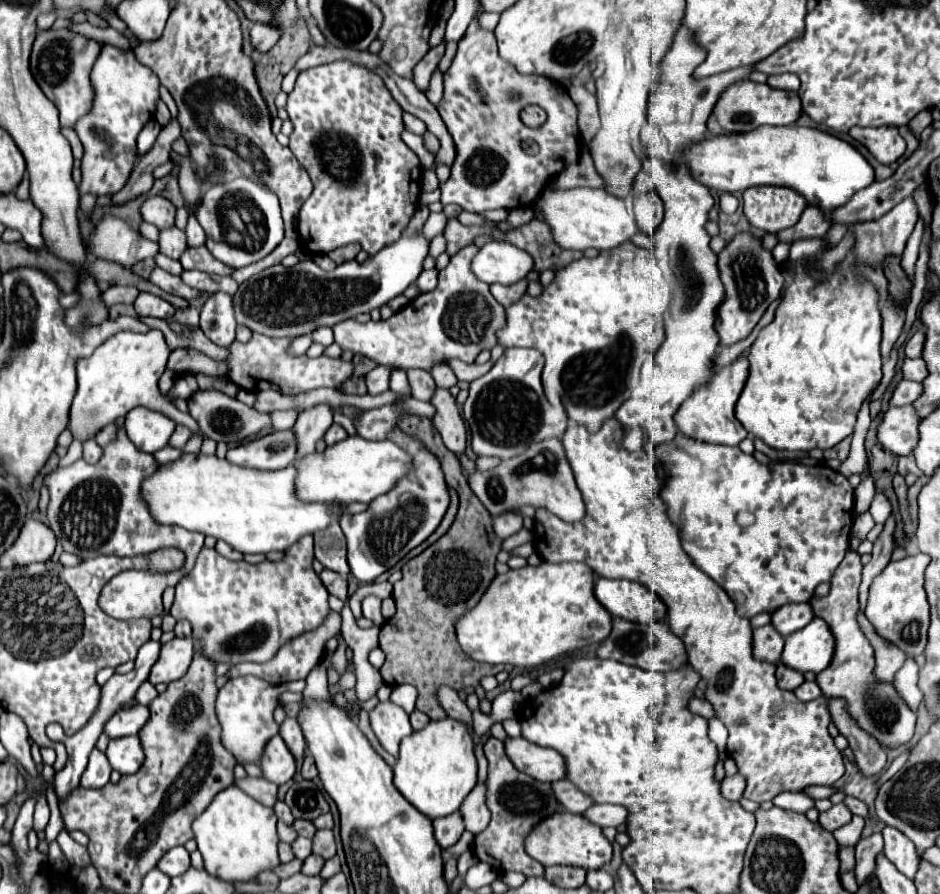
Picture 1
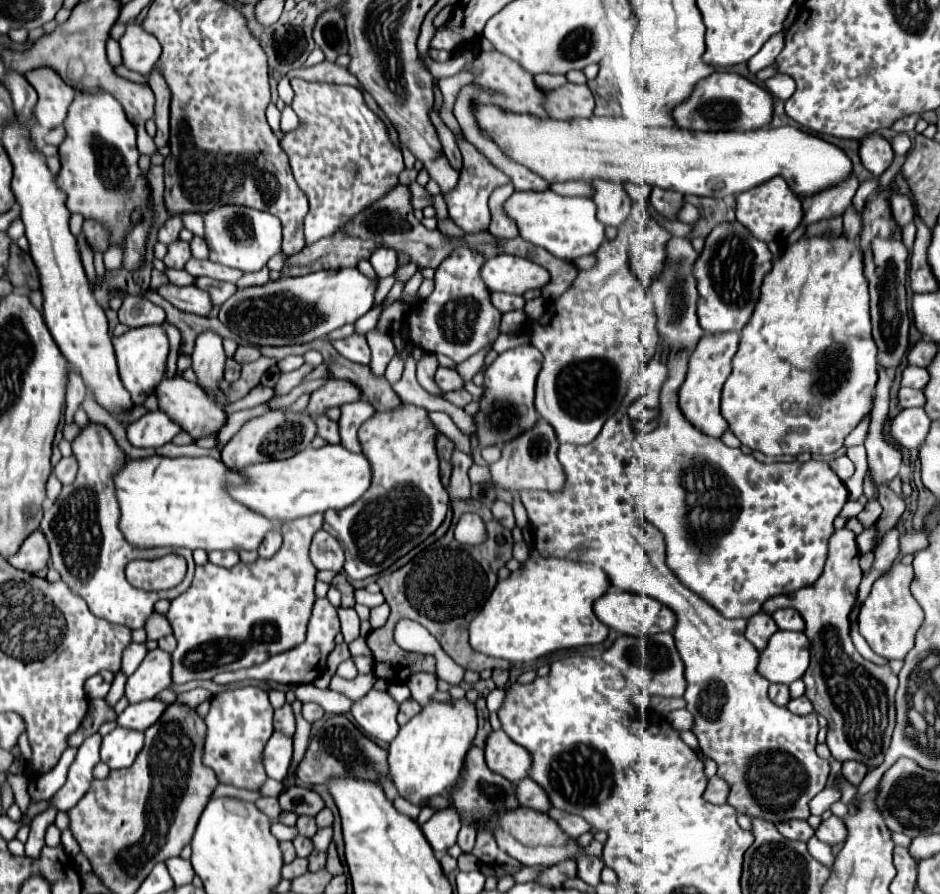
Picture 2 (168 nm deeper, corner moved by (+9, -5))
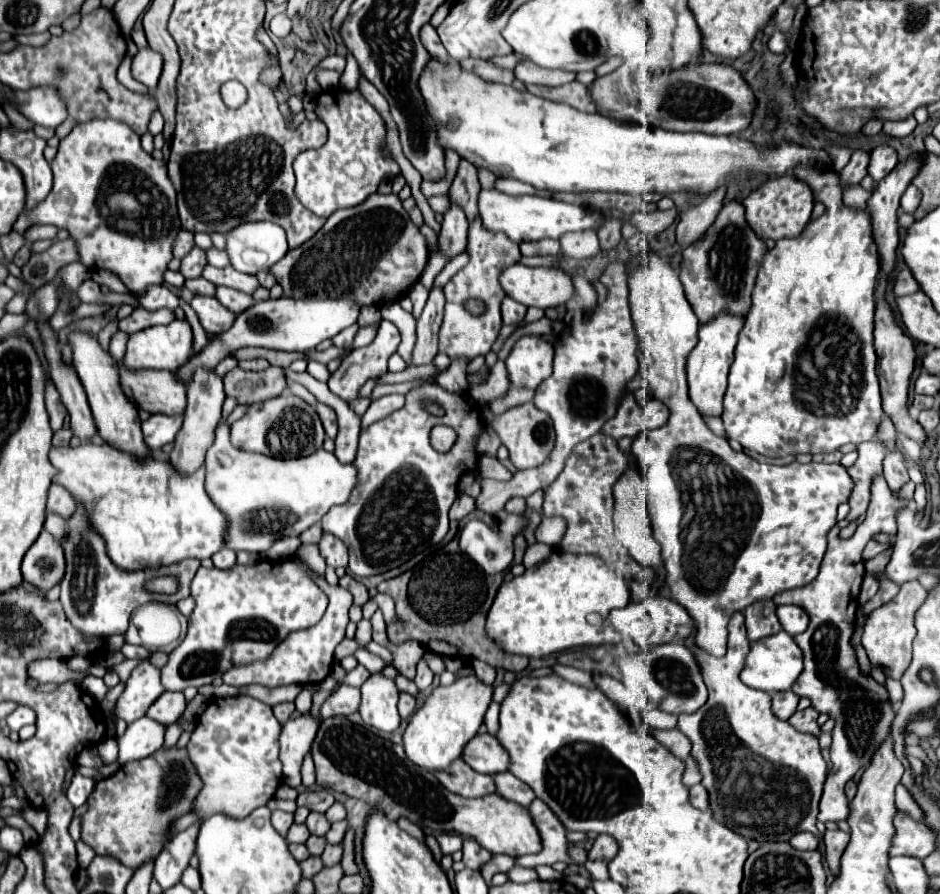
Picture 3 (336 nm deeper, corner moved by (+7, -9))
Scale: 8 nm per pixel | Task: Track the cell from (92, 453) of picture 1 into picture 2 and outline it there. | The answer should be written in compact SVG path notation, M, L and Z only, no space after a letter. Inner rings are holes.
M73 456L61 458L59 464L53 468L53 474L59 478L61 484L71 484L77 474L77 460Z

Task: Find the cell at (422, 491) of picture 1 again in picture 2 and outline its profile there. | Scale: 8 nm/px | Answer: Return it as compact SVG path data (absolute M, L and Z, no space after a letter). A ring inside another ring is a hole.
M399 406L399 410L375 412L361 428L359 442L365 458L371 462L371 486L359 502L343 510L327 510L323 514L323 528L333 534L345 550L345 572L351 580L363 580L387 570L395 560L427 540L445 520L449 508L449 494L439 478L439 458L435 454L435 434L439 430L429 420L429 412L419 406Z

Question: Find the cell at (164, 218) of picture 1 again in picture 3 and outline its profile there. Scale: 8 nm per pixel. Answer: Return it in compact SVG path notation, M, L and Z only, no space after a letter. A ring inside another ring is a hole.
M181 230L173 242L173 256L183 258L193 248L193 234L189 230Z

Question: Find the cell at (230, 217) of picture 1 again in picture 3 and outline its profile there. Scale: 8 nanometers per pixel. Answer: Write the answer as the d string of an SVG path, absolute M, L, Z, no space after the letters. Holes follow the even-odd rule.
M243 222L225 234L225 252L235 270L257 274L287 254L285 230L273 222Z

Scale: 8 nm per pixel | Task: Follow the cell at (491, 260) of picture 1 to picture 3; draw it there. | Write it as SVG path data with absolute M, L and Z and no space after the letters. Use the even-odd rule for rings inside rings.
M513 264L501 272L499 284L513 300L543 310L565 304L573 296L571 278L557 268L529 268Z

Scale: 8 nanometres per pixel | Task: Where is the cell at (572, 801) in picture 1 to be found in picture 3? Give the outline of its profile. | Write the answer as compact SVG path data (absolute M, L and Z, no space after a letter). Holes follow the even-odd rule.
M511 772L495 774L493 780L497 782L497 792L511 802L517 802L521 806L529 806L535 800L535 792L527 784L523 784L519 778L515 778Z

